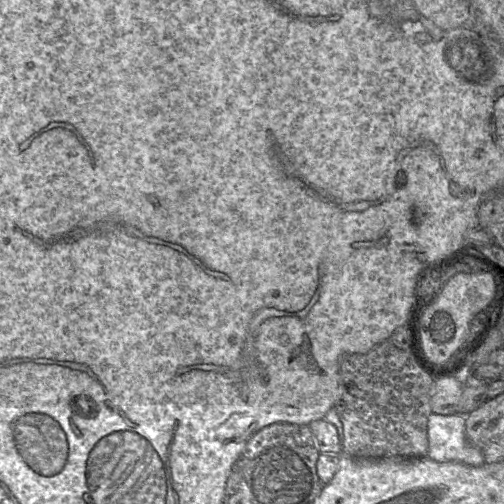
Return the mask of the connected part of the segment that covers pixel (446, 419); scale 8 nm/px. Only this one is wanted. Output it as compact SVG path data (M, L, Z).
M431 413L427 422L427 457L436 462L461 462L479 467L485 464L482 451L472 446L465 436L465 416L461 414L440 415Z

